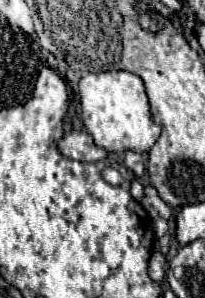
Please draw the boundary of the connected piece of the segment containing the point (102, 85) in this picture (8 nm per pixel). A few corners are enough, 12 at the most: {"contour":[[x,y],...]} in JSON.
{"contour":[[125,70],[79,80],[81,122],[99,148],[143,154],[161,128]]}

